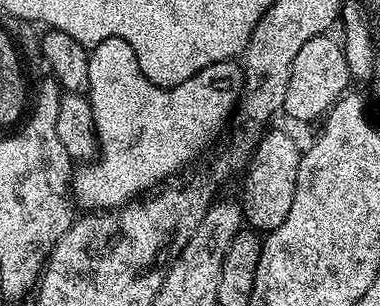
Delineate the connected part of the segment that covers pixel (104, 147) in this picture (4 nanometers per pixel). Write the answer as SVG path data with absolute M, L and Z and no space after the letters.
M103 39L103 43L92 46L87 67L87 96L95 121L99 152L94 160L74 168L71 193L76 204L80 208L82 205L85 211L117 209L120 205L128 205L130 201L156 190L172 178L169 177L172 173L180 174L188 170L198 160L196 157L201 152L204 154L218 140L216 137L220 135L221 128L223 133L232 118L241 96L242 76L240 64L236 60L216 61L203 67L203 71L191 75L191 79L166 87L147 79L135 51L123 39Z

